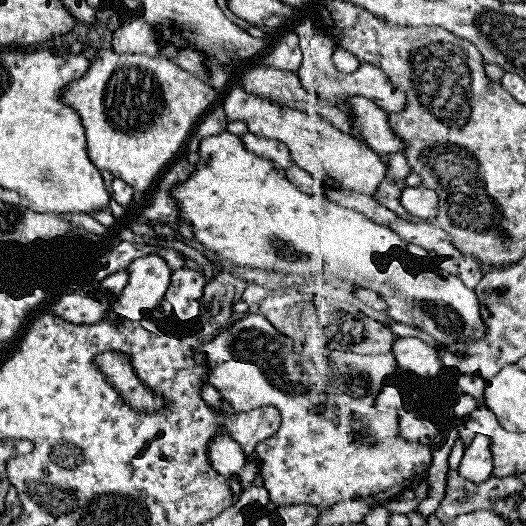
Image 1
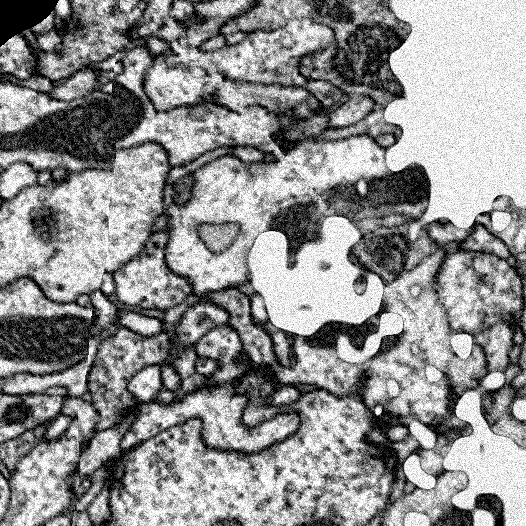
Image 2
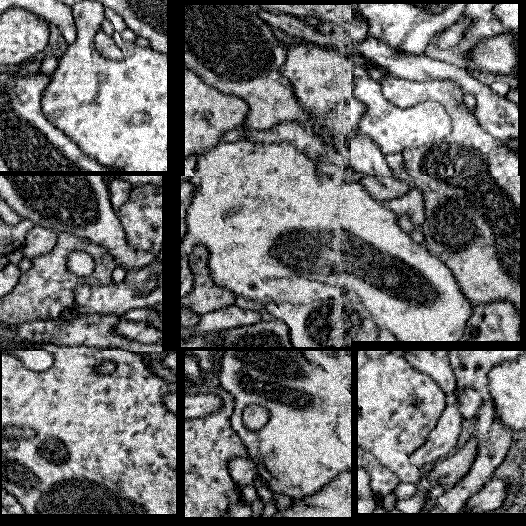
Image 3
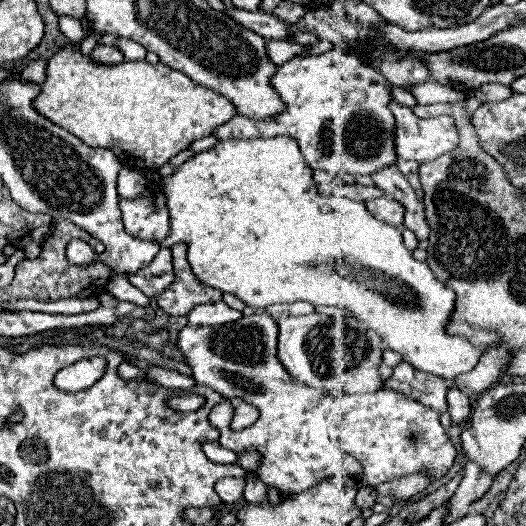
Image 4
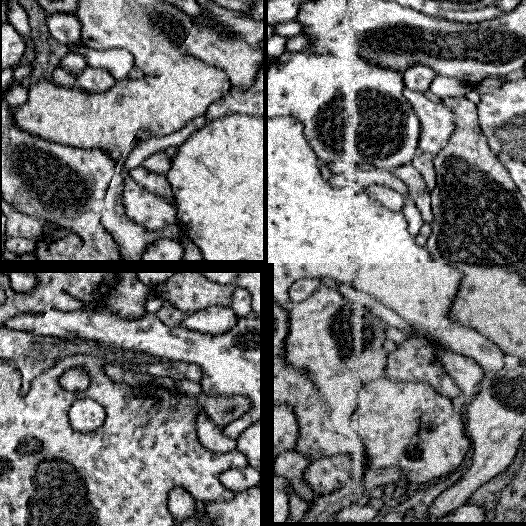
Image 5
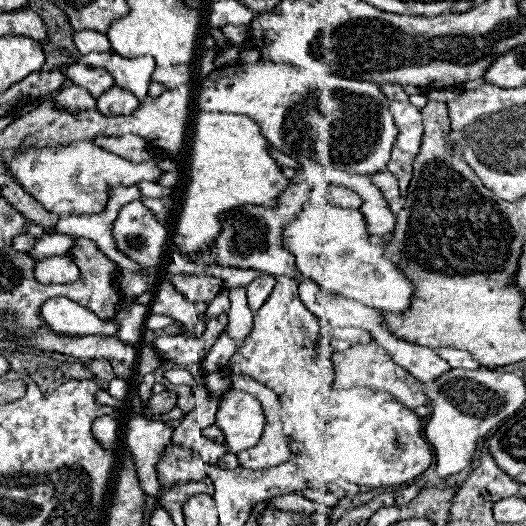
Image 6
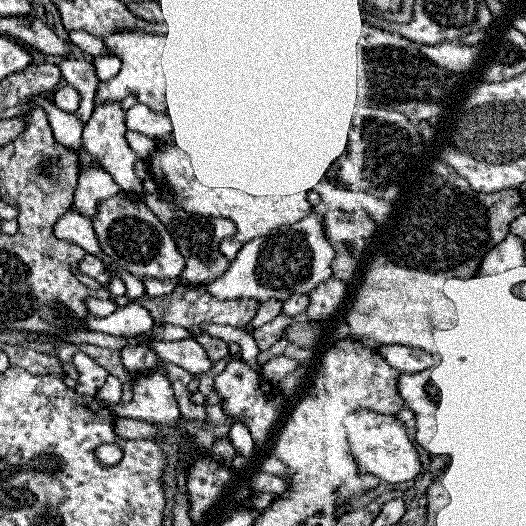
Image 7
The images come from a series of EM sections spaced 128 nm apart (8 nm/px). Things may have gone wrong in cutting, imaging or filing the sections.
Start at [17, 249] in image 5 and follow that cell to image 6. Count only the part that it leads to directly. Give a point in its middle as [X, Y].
[24, 244]

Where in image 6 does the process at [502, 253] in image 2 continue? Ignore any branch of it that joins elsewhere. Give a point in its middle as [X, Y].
[366, 366]

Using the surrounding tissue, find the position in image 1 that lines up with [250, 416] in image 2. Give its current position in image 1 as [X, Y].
[146, 370]

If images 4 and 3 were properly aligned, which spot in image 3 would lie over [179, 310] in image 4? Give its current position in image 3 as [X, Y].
[191, 316]

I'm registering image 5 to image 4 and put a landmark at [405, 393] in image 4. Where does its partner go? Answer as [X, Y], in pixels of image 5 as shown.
[424, 376]

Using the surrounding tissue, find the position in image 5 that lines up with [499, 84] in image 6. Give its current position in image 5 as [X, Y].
[521, 83]

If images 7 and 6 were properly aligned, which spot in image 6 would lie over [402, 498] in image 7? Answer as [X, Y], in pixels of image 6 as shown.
[401, 494]

